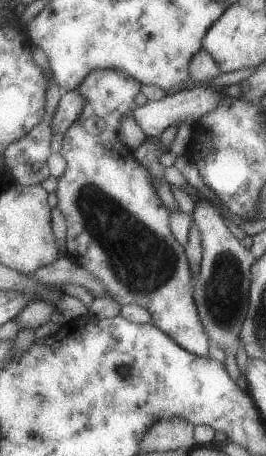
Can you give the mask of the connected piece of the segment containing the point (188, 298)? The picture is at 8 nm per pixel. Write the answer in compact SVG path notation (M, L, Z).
M98 69L92 72L79 88L79 91L86 99L86 108L78 122L75 122L74 126L65 133L65 145L63 146L62 153L68 159L69 167L66 174L60 177L60 188L58 188L58 194L60 194L60 200L62 200L60 206L66 212L66 218L68 218L68 224L70 224L66 248L70 256L76 259L83 267L86 267L92 274L95 274L106 285L109 294L114 299L117 299L122 305L145 306L154 315L155 323L170 336L173 336L184 348L191 350L198 356L209 357L210 344L214 342L211 339L210 333L206 330L205 320L202 318L201 308L196 300L196 276L187 253L187 248L180 242L176 233L172 232L173 212L164 204L164 200L162 200L162 196L158 192L158 186L156 186L156 180L154 180L156 176L145 164L142 164L142 161L134 154L135 150L121 139L123 119L134 116L134 111L139 107L136 100L140 96L140 92L143 92L143 86L144 84L141 80L135 79L134 76L126 71L120 69Z

